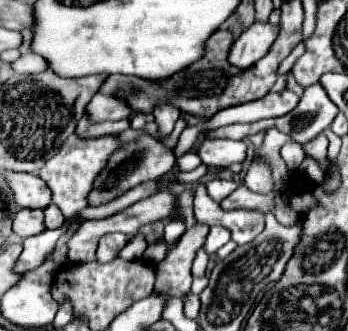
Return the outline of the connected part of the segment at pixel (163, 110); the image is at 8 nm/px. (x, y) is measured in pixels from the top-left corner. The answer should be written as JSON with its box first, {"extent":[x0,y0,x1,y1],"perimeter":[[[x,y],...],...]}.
{"extent":[153,102,181,138],"perimeter":[[[163,102],[159,106],[155,106],[153,110],[153,116],[155,116],[155,122],[159,124],[159,132],[161,132],[161,138],[167,138],[169,132],[173,130],[177,118],[181,116],[179,110],[175,110],[175,106],[171,106],[169,102]]]}

